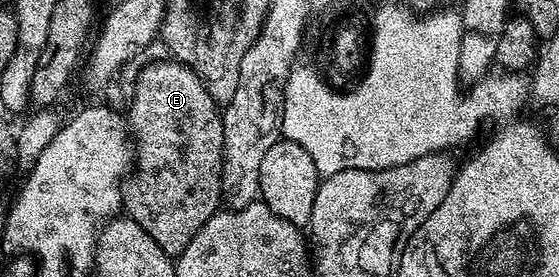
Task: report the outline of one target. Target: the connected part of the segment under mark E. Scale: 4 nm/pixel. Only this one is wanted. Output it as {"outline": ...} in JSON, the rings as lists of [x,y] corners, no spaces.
{"outline":[[[166,58],[160,63],[152,61],[146,64],[140,70],[143,72],[135,79],[135,92],[131,95],[131,115],[129,114],[129,131],[133,136],[135,156],[133,170],[123,180],[123,207],[130,219],[137,221],[137,225],[141,225],[141,229],[145,229],[145,233],[149,233],[149,237],[153,237],[153,241],[157,241],[157,245],[161,245],[164,253],[178,257],[189,245],[189,241],[193,241],[193,237],[205,225],[205,221],[212,219],[221,207],[223,199],[223,116],[220,104],[215,103],[213,97],[209,97],[201,77],[197,77],[195,70],[192,67],[186,67],[184,63],[178,62],[174,58]]]}

